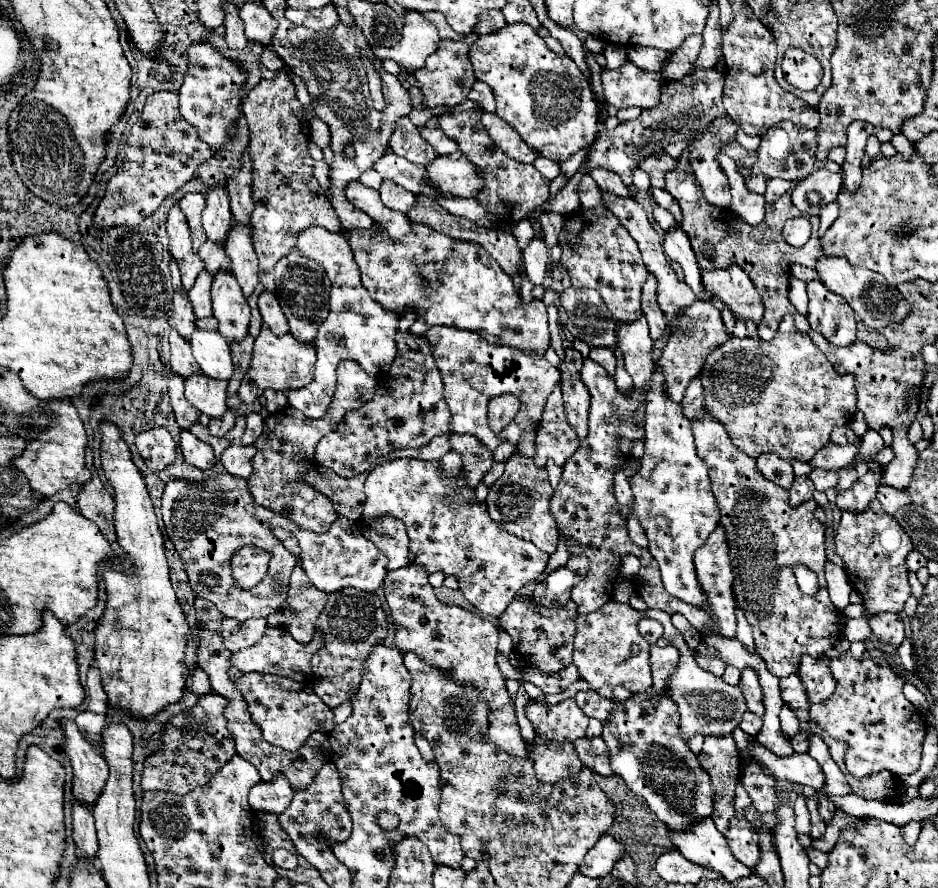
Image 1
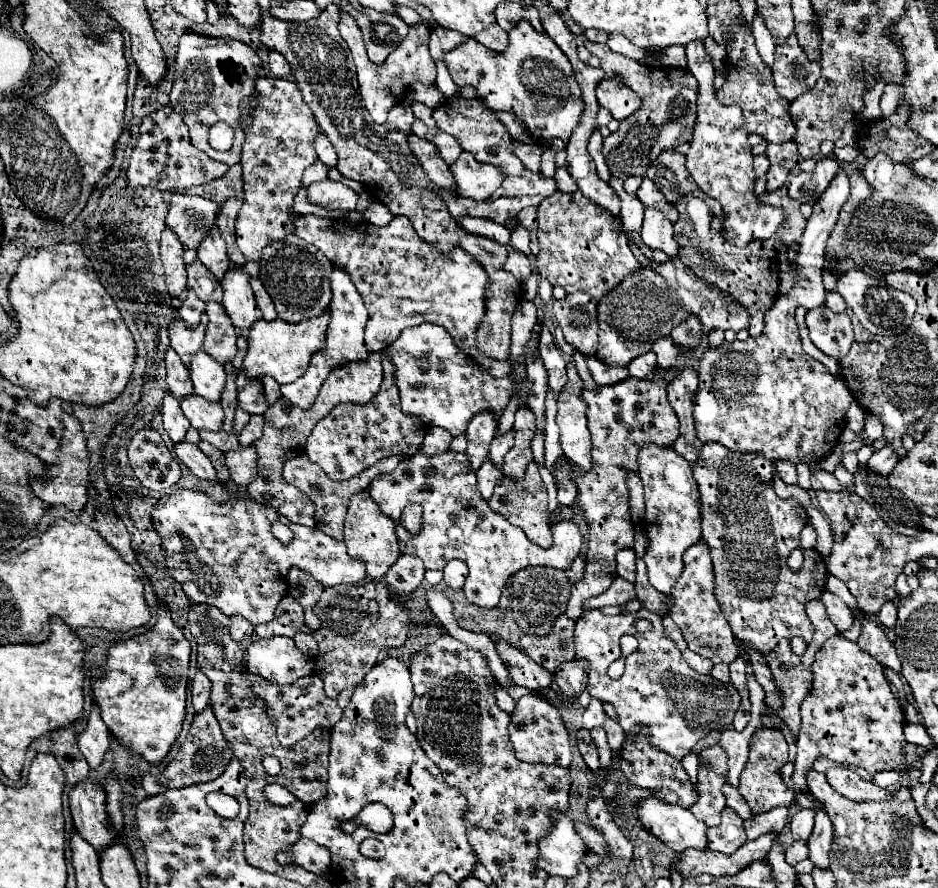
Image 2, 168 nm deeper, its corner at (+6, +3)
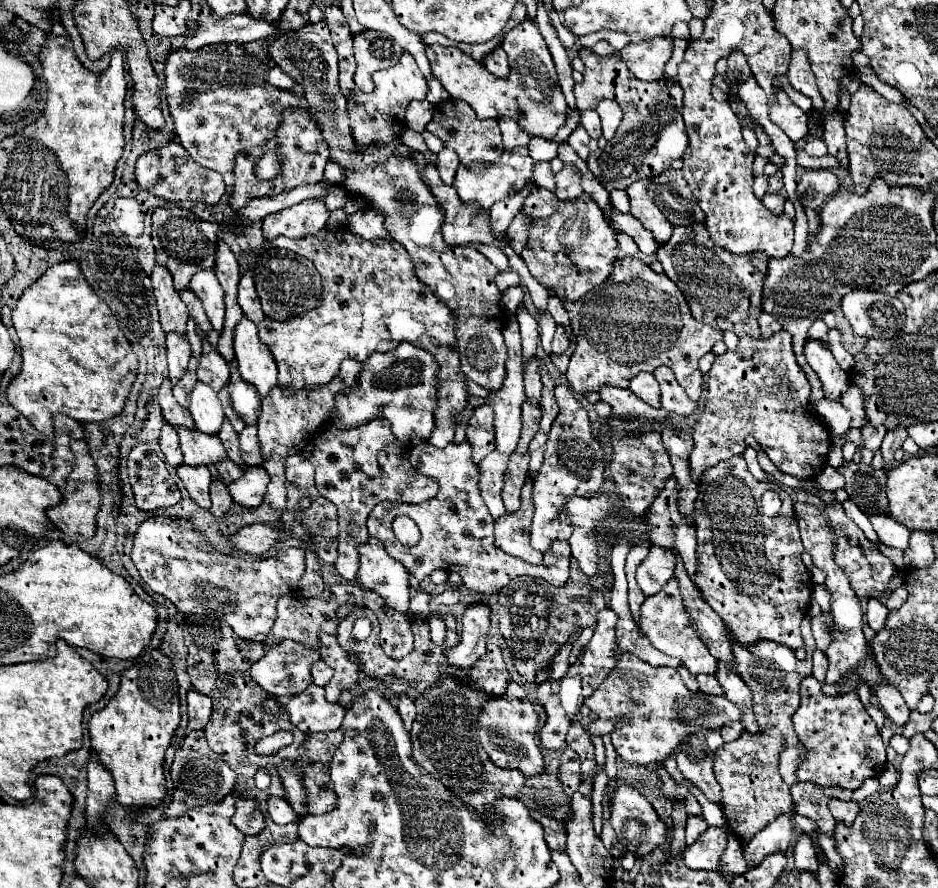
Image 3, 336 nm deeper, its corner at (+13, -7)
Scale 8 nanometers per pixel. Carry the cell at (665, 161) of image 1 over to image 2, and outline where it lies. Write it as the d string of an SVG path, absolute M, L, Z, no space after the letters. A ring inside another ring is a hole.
M664 151L646 171L646 175L656 183L656 187L662 191L662 195L670 203L682 197L682 193L692 193L694 189L698 189L688 169L684 167L684 161L686 159L682 153Z

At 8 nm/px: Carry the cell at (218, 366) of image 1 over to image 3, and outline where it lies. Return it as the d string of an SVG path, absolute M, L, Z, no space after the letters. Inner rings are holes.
M197 383L195 391L191 393L191 405L189 405L191 417L195 421L195 429L205 433L205 435L217 435L225 413L221 407L221 401L217 397L215 391L211 391L211 387L207 387L205 383Z

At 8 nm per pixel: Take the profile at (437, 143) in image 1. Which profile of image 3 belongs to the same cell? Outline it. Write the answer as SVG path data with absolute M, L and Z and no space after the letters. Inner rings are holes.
M443 149L443 151L437 155L437 169L439 169L439 173L441 173L441 179L443 179L447 185L453 183L457 167L459 167L459 157L455 155L455 151Z

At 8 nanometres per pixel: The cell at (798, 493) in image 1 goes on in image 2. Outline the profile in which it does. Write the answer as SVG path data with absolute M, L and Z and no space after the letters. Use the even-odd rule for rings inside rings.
M780 461L780 463L776 465L776 471L778 471L778 475L780 475L788 485L796 485L796 483L798 483L798 475L796 475L796 465L794 465L794 463Z

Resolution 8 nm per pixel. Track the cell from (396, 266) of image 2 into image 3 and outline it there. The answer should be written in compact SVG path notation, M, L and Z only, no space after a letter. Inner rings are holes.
M345 225L339 229L323 229L317 235L309 235L303 239L287 239L279 237L273 243L279 249L287 249L293 253L301 253L303 257L311 259L317 271L323 277L323 291L321 301L313 311L291 315L287 321L275 321L265 317L263 323L259 323L259 339L269 345L275 363L279 367L279 383L283 385L327 385L337 373L339 363L343 359L355 359L363 363L367 355L379 351L387 353L395 349L399 343L407 341L411 345L423 347L429 351L435 361L439 363L439 401L435 407L435 429L429 437L429 443L435 447L447 447L453 441L455 435L455 415L465 407L467 401L467 389L463 385L465 375L459 375L459 353L455 351L455 315L451 317L449 307L439 303L435 295L429 291L425 283L421 283L415 275L415 267L411 263L411 257L403 247L399 247L397 241L367 241L351 231L347 231Z

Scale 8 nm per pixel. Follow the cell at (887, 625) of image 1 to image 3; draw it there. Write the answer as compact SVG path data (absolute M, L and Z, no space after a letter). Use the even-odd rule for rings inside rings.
M869 599L867 601L867 611L865 611L865 619L867 619L867 625L873 629L873 631L881 631L885 621L887 621L887 607L879 601L879 599Z

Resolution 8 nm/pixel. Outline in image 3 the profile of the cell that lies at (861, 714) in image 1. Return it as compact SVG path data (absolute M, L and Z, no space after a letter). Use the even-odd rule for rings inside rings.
M807 677L801 683L801 705L793 715L793 725L807 749L807 757L797 769L799 781L855 791L865 779L883 773L885 745L857 693L827 697L821 693L817 679Z

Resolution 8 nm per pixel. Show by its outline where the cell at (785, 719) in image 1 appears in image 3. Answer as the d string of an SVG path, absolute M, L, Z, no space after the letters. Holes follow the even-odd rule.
M767 727L759 735L743 733L739 739L721 745L715 751L713 771L721 785L721 809L731 833L747 845L781 811L791 811L793 801L789 785L779 775L779 755L785 749L785 737L777 727Z

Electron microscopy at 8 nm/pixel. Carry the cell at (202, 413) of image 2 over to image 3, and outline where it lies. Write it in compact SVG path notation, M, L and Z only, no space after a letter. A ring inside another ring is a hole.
M195 429L177 431L177 433L179 433L185 463L189 467L201 467L201 465L209 467L209 465L215 465L215 463L227 459L227 453L225 453L219 437L203 435Z

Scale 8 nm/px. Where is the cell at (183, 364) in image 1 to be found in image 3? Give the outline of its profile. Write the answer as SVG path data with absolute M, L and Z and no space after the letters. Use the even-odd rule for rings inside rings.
M167 379L163 381L161 385L161 391L159 391L159 403L161 403L161 409L163 409L163 417L169 425L177 425L177 427L185 427L185 429L193 429L193 419L191 419L191 413L189 409L183 409L179 407L179 403L175 401L173 393L171 393L171 383L167 383Z

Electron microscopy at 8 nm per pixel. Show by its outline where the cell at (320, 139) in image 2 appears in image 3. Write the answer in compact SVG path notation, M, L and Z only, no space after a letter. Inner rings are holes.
M329 161L325 167L325 179L331 179L331 183L343 183L345 181L345 171L339 163Z

